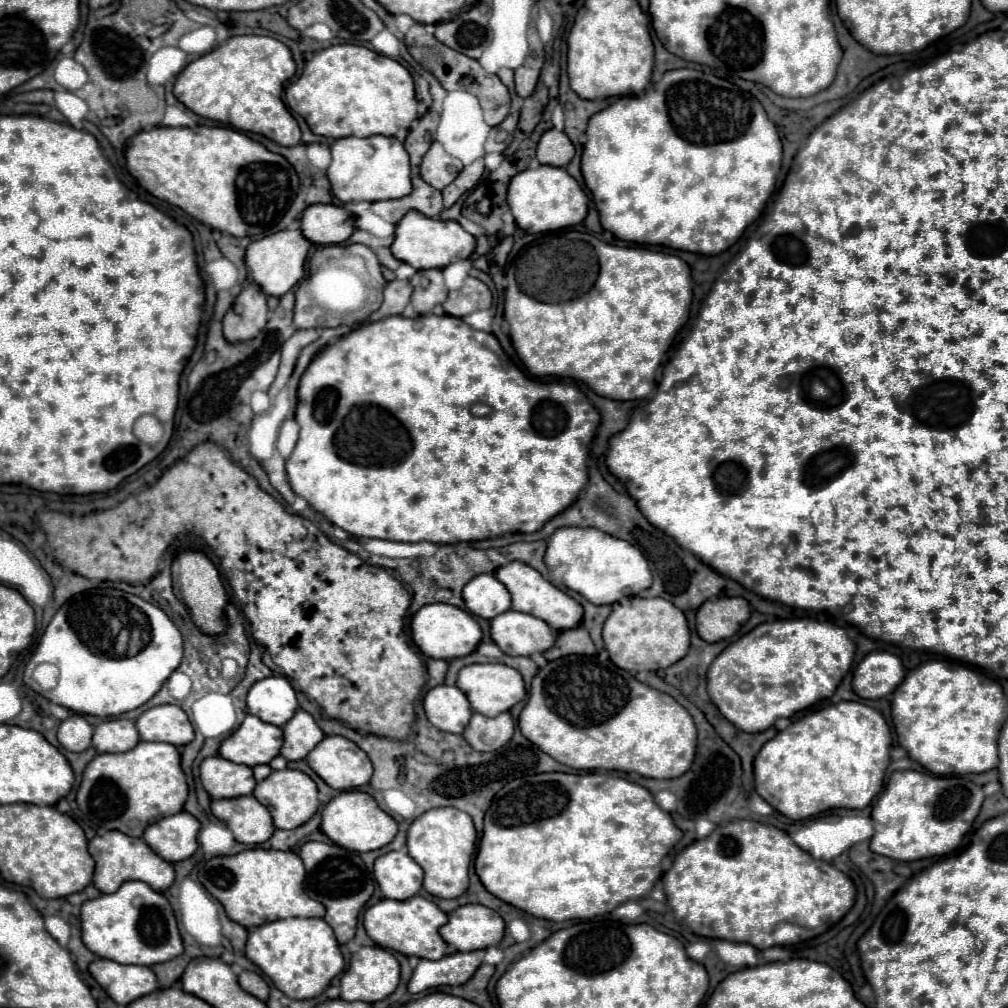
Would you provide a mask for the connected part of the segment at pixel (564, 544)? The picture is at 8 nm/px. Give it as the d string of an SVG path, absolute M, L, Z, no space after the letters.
M560 527L546 539L546 553L544 563L548 569L554 569L554 565L566 565L566 571L562 575L562 581L568 589L580 593L584 599L588 599L594 605L612 605L626 591L632 595L648 589L652 585L652 573L648 567L648 561L644 553L634 547L632 543L624 543L622 539L616 539L612 535L604 535L604 531L596 531L596 527Z

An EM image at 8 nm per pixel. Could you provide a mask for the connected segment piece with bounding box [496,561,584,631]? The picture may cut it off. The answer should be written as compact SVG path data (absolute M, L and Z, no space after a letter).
M510 561L508 565L504 565L504 567L500 567L496 571L496 579L512 595L512 609L514 611L536 615L538 619L544 619L556 631L566 631L566 629L572 629L572 627L578 627L580 625L582 613L584 613L582 607L580 607L580 603L576 603L564 591L560 591L558 587L554 587L550 581L546 581L536 569L528 567L526 563Z

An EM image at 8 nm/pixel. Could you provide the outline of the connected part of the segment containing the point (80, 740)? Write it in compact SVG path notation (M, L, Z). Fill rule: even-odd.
M72 713L58 727L58 741L68 751L86 751L92 745L92 727L82 715Z

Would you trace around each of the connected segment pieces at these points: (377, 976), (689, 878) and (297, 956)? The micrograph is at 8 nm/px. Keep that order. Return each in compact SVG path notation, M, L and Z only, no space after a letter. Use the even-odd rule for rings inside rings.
M360 947L350 957L350 965L340 979L340 997L344 1001L366 1001L374 1003L386 999L398 987L400 979L400 965L392 953L382 947Z
M746 819L720 825L708 837L694 841L692 845L682 849L662 881L668 905L682 925L692 929L700 937L748 943L756 949L768 949L774 945L796 945L822 935L830 929L832 923L838 923L850 911L856 895L854 883L842 871L826 861L812 859L812 855L792 843L788 833Z
M278 919L258 925L246 941L246 957L290 999L312 999L344 969L344 957L332 927L324 919Z

